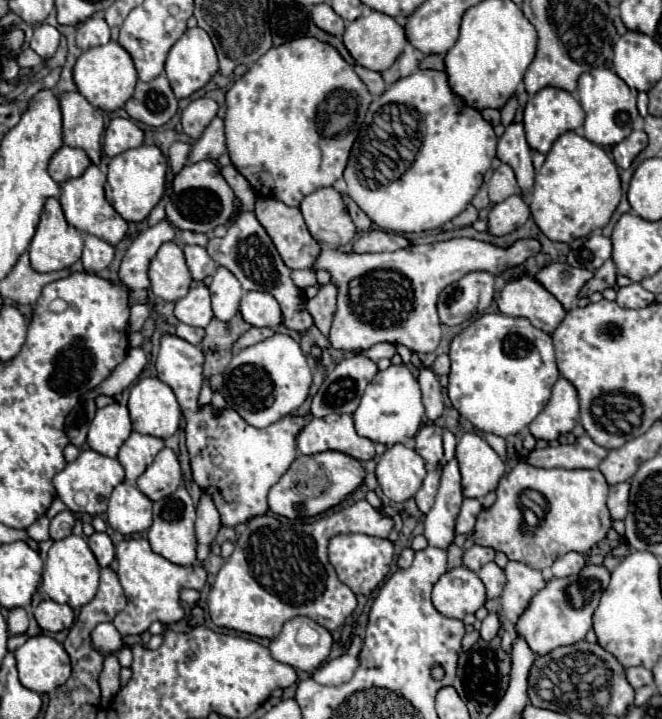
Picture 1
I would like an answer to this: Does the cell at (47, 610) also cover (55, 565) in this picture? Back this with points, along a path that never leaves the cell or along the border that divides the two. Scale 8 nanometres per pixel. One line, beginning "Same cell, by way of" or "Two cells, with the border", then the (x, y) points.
Two cells, with the border (44, 597), (50, 598), (52, 599), (52, 601), (56, 601), (56, 603), (70, 605), (70, 607), (72, 607), (72, 609), (76, 611)

